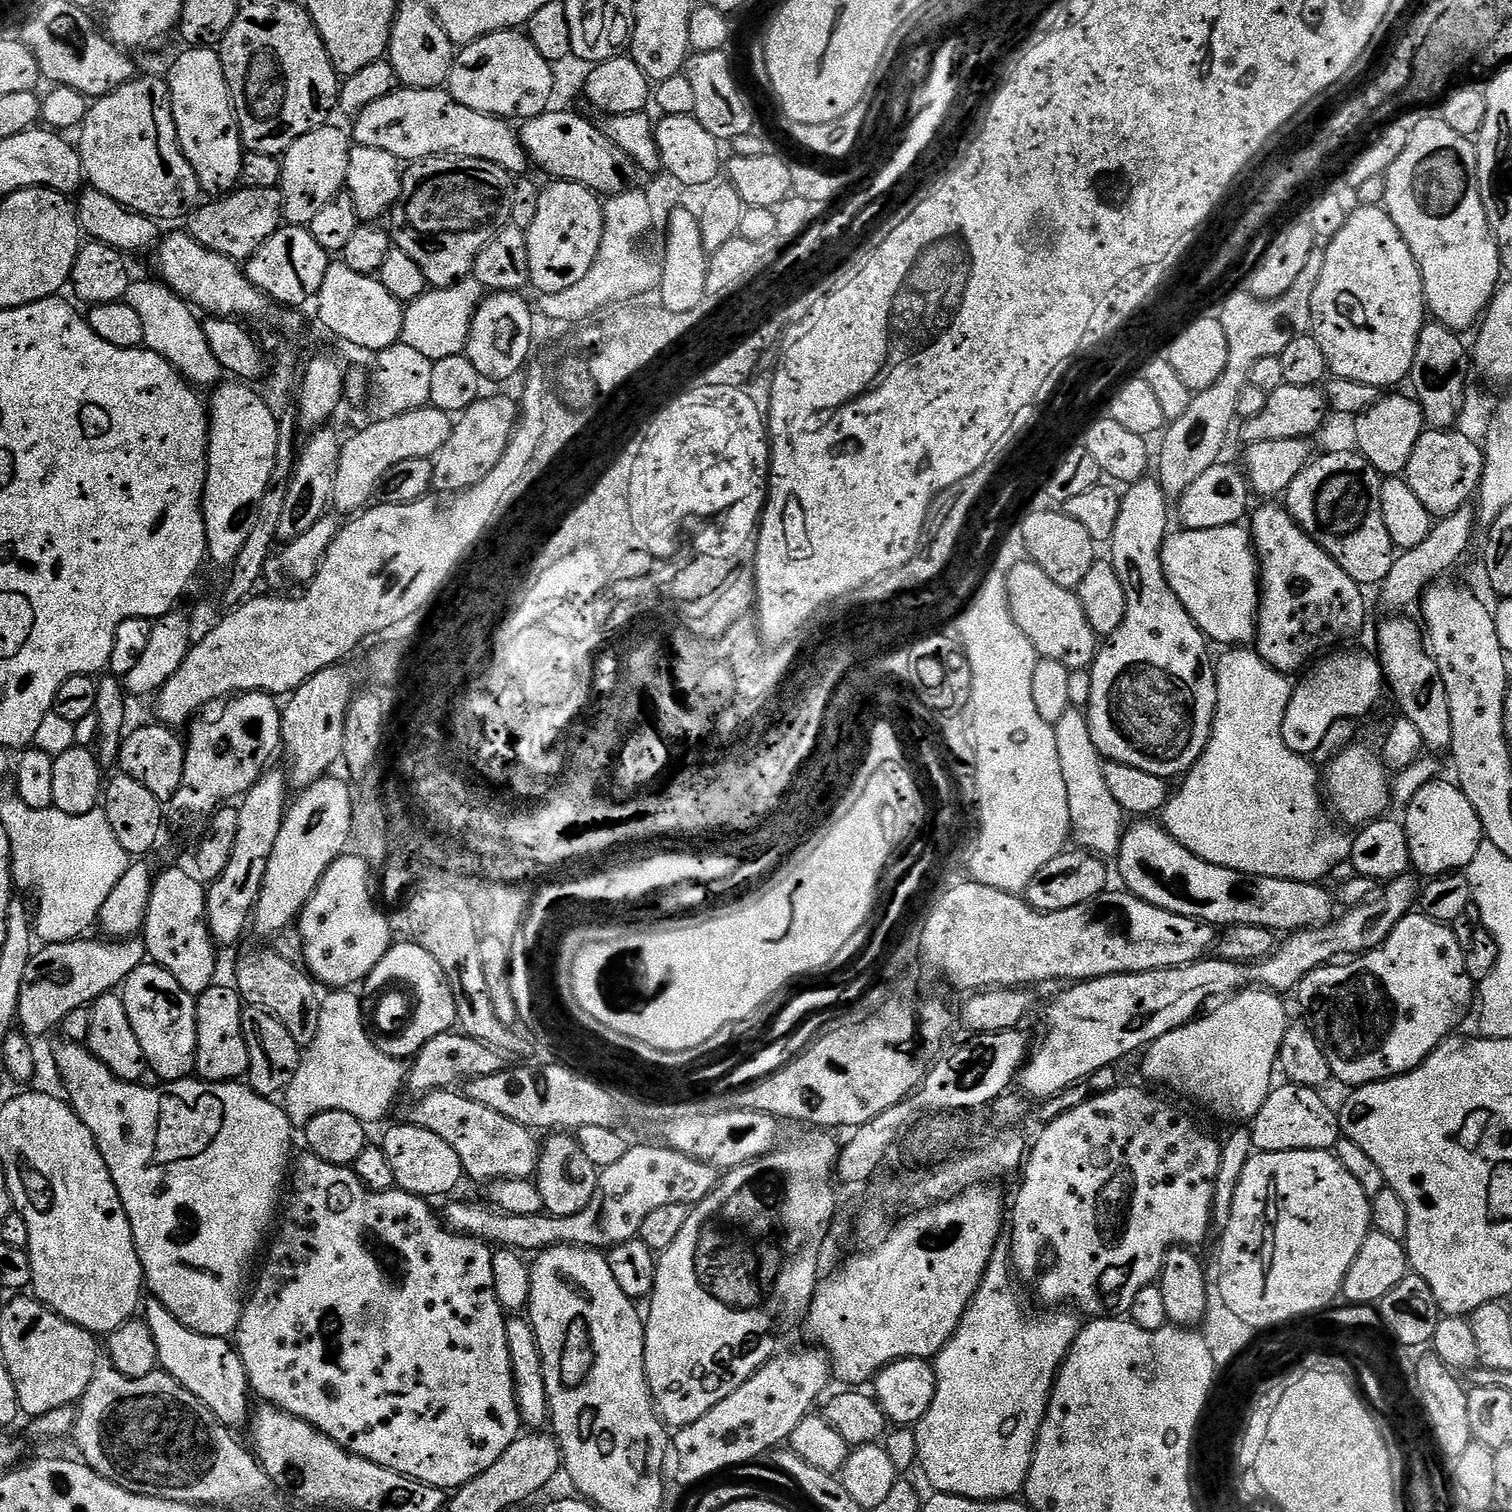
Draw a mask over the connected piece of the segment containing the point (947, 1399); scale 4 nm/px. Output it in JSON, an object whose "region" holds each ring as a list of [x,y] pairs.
{"region":[[[1001,1242],[996,1245],[994,1254],[986,1268],[983,1282],[978,1286],[958,1330],[946,1342],[946,1346],[934,1357],[934,1367],[936,1370],[936,1393],[934,1402],[930,1402],[930,1410],[914,1426],[916,1437],[918,1438],[918,1468],[924,1471],[924,1476],[933,1484],[936,1492],[945,1492],[951,1496],[961,1496],[971,1500],[1006,1500],[1016,1498],[1023,1493],[1024,1483],[1028,1477],[1028,1471],[1032,1465],[1032,1455],[1036,1449],[1036,1439],[1040,1433],[1040,1427],[1044,1421],[1044,1415],[1048,1409],[1048,1399],[1052,1393],[1052,1383],[1056,1381],[1056,1374],[1060,1370],[1060,1365],[1068,1357],[1070,1346],[1074,1338],[1078,1335],[1082,1327],[1082,1320],[1079,1315],[1068,1310],[1044,1310],[1041,1316],[1028,1316],[1026,1309],[1020,1305],[1020,1300],[1016,1297],[1017,1281],[1014,1279],[1014,1269],[1010,1259],[1010,1248],[1007,1243]]]}

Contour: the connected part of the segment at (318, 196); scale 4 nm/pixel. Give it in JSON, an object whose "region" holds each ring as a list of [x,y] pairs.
{"region":[[[325,126],[315,128],[310,134],[295,140],[282,157],[280,193],[284,199],[283,219],[292,226],[306,226],[314,222],[318,210],[334,198],[334,194],[345,191],[350,166],[350,136],[340,128]]]}

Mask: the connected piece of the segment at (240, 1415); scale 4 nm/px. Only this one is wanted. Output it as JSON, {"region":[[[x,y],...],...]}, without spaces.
{"region":[[[155,1298],[143,1301],[142,1318],[150,1326],[154,1343],[158,1345],[159,1367],[190,1390],[190,1394],[202,1401],[227,1428],[239,1430],[243,1424],[245,1427],[250,1420],[250,1389],[242,1358],[235,1347],[223,1336],[207,1336],[190,1330]]]}

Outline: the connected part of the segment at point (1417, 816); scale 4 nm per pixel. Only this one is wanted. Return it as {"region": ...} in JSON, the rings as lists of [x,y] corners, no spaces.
{"region":[[[1437,778],[1422,786],[1406,805],[1404,812],[1406,818],[1403,825],[1410,846],[1411,865],[1419,875],[1435,878],[1467,869],[1478,852],[1478,846],[1484,842],[1477,811],[1453,781]]]}

